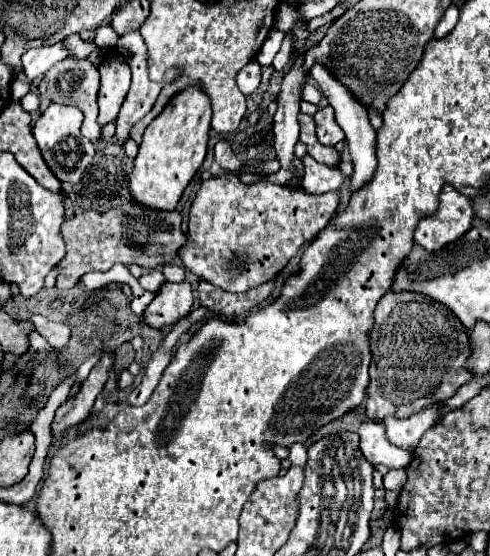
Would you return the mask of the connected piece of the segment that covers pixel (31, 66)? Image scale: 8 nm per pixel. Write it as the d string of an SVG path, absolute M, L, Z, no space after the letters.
M56 42L52 46L40 46L40 48L32 48L30 52L26 52L22 56L22 64L24 64L24 72L30 80L36 80L40 76L44 76L56 62L64 60L70 56L70 50L64 46L64 42Z

